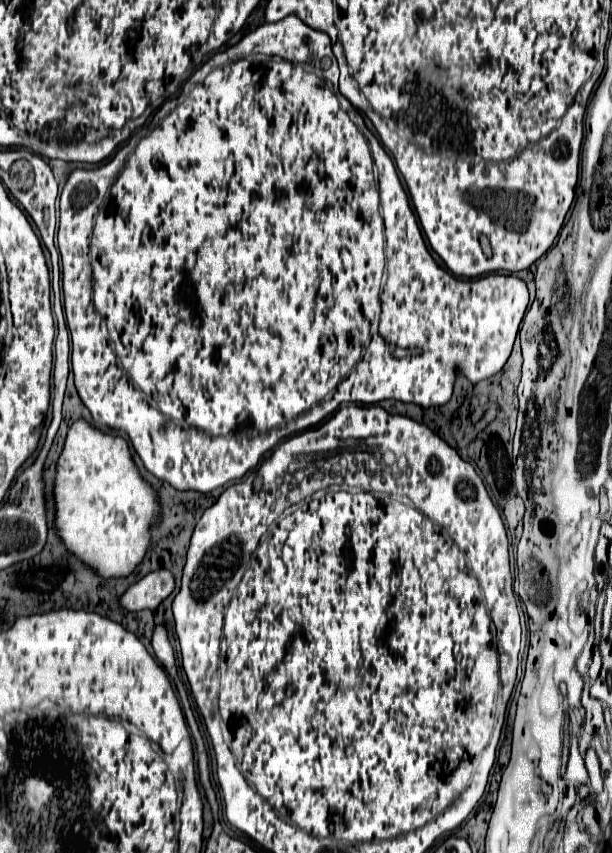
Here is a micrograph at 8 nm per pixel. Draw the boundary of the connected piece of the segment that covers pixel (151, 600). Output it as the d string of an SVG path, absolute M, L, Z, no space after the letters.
M156 570L146 574L142 580L132 584L120 598L120 606L138 612L144 608L154 610L174 590L174 578L168 570Z

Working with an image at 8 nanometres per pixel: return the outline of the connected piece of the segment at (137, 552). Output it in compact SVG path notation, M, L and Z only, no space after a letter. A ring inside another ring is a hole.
M86 420L72 424L56 468L56 528L66 548L100 576L126 576L148 550L148 528L158 520L156 494L134 466L124 438L102 434Z

